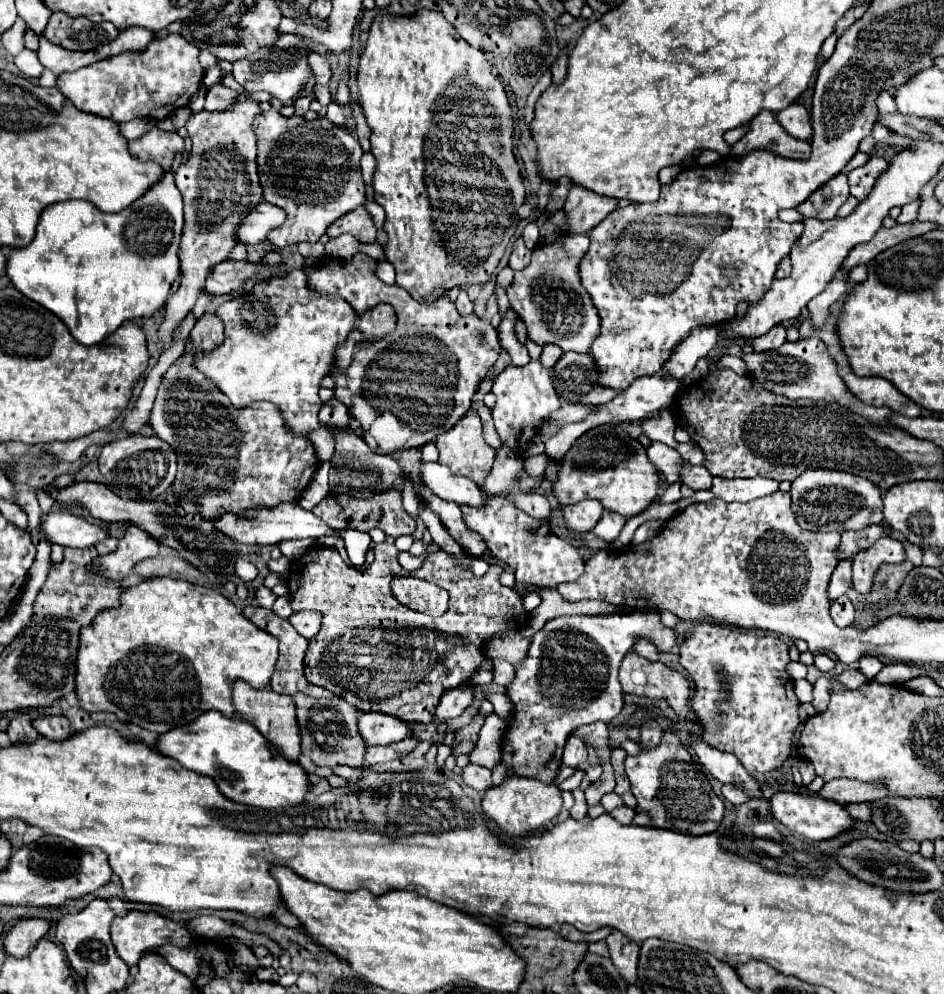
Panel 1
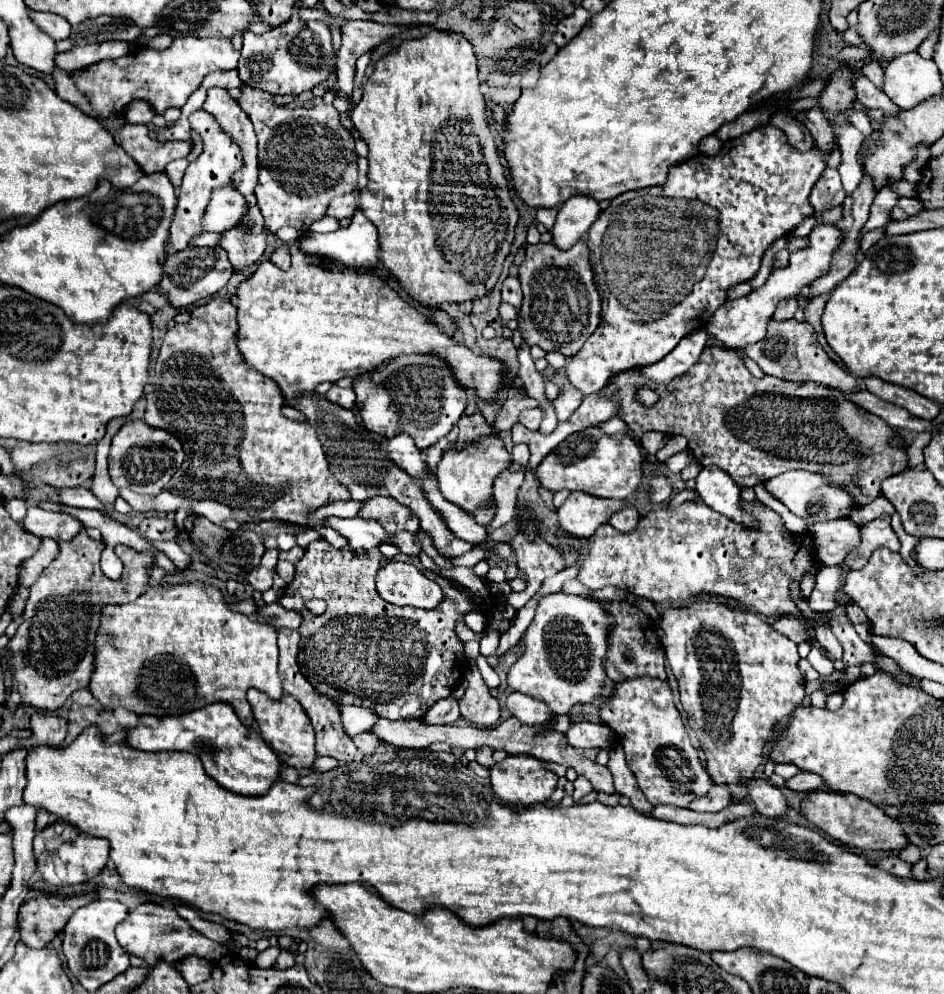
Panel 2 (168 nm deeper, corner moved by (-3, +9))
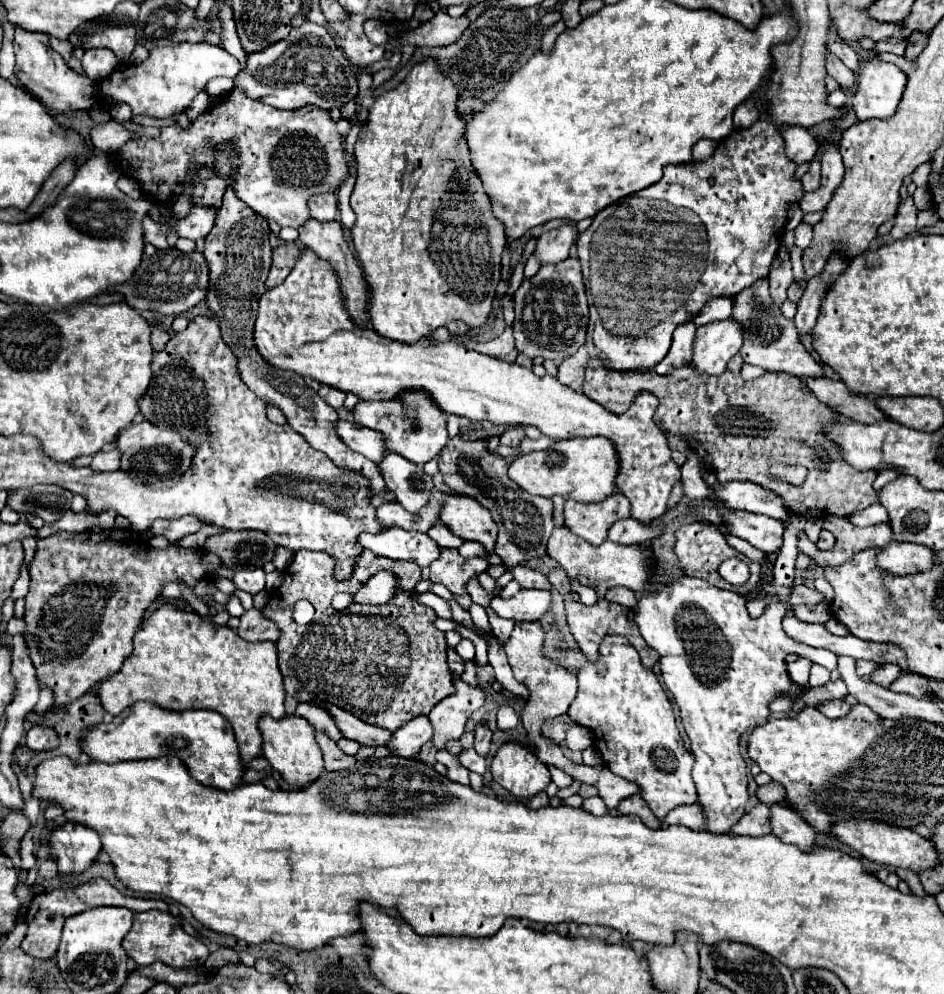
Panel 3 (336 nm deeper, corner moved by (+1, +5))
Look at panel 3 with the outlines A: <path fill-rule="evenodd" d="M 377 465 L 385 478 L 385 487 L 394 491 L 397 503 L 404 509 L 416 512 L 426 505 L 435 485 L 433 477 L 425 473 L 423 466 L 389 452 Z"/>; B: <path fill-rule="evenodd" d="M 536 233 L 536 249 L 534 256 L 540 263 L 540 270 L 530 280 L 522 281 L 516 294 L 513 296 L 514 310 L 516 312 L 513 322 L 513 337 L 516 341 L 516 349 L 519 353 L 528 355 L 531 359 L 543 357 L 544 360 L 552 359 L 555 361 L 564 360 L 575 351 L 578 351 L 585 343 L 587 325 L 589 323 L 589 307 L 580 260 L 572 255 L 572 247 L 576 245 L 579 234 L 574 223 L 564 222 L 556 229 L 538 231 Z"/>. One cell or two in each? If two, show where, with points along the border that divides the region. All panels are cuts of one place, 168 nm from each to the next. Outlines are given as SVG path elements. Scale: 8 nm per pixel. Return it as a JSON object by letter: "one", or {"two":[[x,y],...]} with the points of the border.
{"A":"one","B":{"two":[[571,254],[560,262],[542,264],[540,266]]}}

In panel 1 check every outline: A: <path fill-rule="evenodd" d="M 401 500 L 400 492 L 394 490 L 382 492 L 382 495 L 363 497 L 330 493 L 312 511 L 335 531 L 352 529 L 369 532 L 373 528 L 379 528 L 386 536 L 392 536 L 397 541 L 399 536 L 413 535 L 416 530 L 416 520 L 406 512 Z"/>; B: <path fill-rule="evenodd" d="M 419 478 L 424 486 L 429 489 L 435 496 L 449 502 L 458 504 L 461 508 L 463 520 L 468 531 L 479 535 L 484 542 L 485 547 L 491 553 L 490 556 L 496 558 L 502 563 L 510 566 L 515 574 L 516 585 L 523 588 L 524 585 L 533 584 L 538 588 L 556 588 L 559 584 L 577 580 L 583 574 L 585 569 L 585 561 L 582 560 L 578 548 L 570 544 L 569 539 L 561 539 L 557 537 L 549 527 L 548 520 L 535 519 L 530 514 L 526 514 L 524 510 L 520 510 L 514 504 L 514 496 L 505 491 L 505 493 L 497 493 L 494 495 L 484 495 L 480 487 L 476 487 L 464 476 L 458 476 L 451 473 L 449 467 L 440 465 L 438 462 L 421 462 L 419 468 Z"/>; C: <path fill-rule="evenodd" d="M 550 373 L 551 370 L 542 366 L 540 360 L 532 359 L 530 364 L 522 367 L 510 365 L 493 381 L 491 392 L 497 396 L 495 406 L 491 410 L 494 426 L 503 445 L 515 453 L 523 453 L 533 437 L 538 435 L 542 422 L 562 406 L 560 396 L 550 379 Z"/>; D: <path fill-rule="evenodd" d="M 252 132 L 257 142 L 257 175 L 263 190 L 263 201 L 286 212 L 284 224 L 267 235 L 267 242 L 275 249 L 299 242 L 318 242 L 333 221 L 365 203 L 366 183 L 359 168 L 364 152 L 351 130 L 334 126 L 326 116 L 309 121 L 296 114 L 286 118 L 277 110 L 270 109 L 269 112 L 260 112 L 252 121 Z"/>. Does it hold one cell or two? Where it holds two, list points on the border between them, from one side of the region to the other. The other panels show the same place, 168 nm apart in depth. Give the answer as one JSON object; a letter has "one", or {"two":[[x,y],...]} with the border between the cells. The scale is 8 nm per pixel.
{"A":"one","B":{"two":[[484,495],[483,501],[478,505],[464,503],[460,506]]},"C":"one","D":"one"}

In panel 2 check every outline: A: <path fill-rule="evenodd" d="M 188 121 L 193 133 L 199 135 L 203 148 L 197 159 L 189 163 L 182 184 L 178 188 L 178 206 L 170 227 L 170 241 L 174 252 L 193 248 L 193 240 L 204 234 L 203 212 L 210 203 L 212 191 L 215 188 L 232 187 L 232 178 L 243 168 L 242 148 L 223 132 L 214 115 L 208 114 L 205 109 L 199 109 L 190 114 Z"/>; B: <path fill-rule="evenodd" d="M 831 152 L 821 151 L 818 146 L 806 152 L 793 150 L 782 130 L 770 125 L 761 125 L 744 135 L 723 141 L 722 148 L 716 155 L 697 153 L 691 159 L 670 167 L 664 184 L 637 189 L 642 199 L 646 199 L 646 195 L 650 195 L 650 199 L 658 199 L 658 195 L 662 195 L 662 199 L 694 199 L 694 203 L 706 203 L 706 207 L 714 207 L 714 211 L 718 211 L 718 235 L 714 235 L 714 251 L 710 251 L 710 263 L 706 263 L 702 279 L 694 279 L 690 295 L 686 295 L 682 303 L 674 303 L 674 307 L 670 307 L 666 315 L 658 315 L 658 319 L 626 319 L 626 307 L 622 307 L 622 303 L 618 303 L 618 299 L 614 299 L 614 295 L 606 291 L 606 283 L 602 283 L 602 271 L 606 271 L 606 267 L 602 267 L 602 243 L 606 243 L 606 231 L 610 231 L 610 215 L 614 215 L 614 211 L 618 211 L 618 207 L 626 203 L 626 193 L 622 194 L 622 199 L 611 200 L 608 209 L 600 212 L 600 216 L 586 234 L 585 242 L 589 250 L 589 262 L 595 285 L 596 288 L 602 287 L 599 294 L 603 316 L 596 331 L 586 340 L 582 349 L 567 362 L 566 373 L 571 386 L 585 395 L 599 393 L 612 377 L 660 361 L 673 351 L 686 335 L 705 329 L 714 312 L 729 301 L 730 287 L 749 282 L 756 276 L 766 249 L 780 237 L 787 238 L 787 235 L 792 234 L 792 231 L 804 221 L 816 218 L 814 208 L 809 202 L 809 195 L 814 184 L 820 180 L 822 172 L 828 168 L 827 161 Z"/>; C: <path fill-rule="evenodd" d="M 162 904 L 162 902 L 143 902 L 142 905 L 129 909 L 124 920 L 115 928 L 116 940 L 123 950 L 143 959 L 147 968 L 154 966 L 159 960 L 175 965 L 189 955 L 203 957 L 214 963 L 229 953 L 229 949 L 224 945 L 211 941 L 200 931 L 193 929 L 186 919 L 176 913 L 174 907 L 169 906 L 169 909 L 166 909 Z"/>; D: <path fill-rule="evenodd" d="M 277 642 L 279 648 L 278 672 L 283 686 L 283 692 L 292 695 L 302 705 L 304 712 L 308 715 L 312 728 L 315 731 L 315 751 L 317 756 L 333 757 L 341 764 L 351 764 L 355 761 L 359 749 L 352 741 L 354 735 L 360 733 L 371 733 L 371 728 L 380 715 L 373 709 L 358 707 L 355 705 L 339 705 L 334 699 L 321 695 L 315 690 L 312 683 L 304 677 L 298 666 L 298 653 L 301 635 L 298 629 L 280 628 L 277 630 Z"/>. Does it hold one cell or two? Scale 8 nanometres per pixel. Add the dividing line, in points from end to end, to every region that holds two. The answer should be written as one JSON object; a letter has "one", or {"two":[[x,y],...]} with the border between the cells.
{"A":"one","B":"one","C":"one","D":{"two":[[339,705],[338,712],[341,715],[342,729],[351,738]]}}

